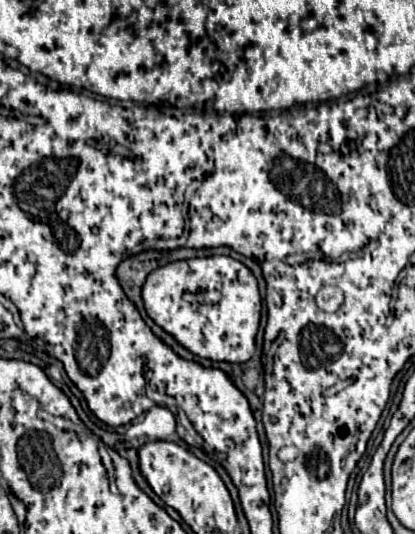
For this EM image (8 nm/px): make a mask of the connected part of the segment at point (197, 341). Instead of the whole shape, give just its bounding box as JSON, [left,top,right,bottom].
[142,257,262,363]

